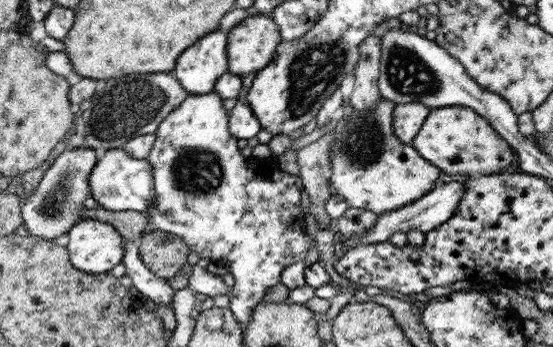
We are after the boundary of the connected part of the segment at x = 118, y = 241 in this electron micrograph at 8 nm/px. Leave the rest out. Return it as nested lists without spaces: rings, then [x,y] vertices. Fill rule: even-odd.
[[[81,218],[68,231],[70,262],[84,273],[106,274],[124,257],[124,239],[109,223]]]

